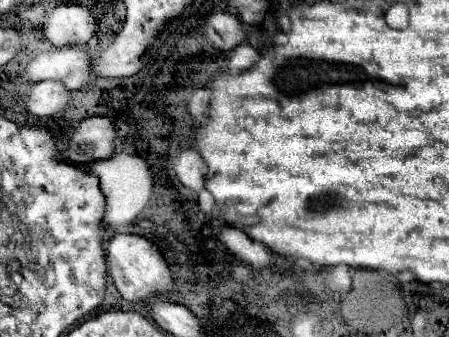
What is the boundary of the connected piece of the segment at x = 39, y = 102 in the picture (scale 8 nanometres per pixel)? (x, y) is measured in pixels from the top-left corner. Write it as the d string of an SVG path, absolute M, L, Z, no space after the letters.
M43 81L31 87L27 97L27 113L35 117L51 117L67 107L69 91L57 81Z

